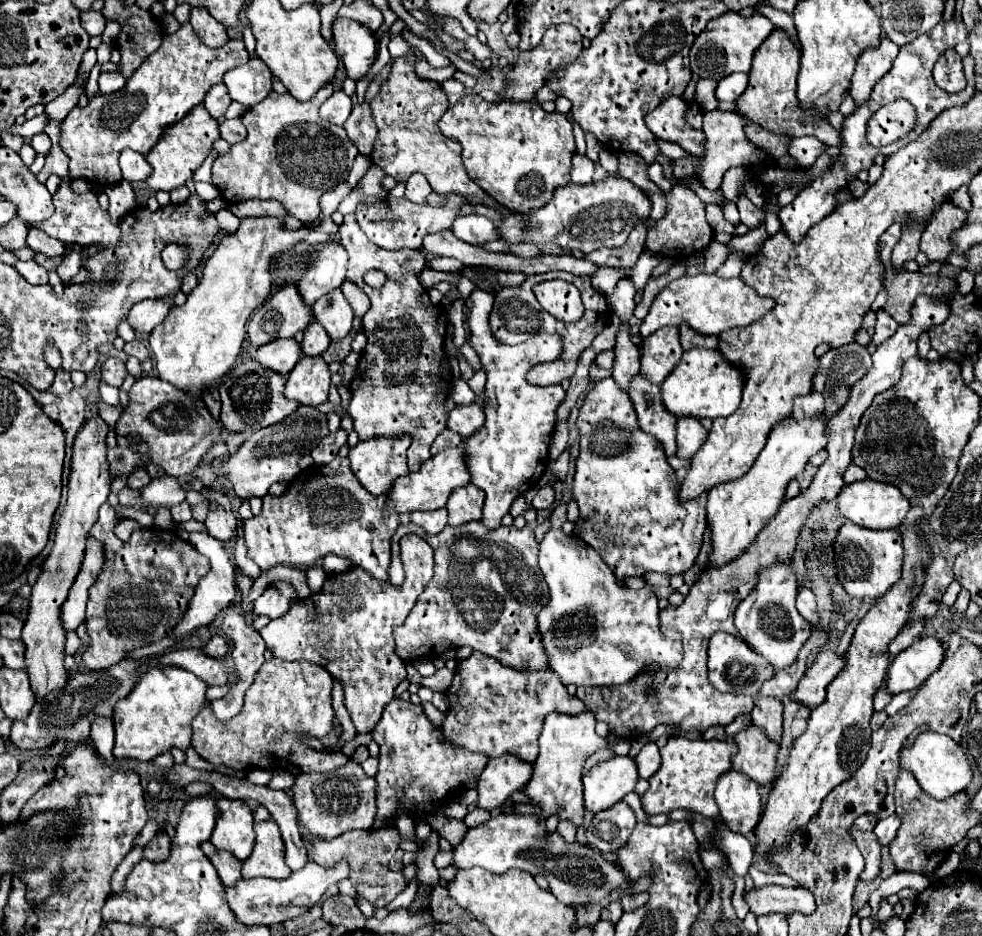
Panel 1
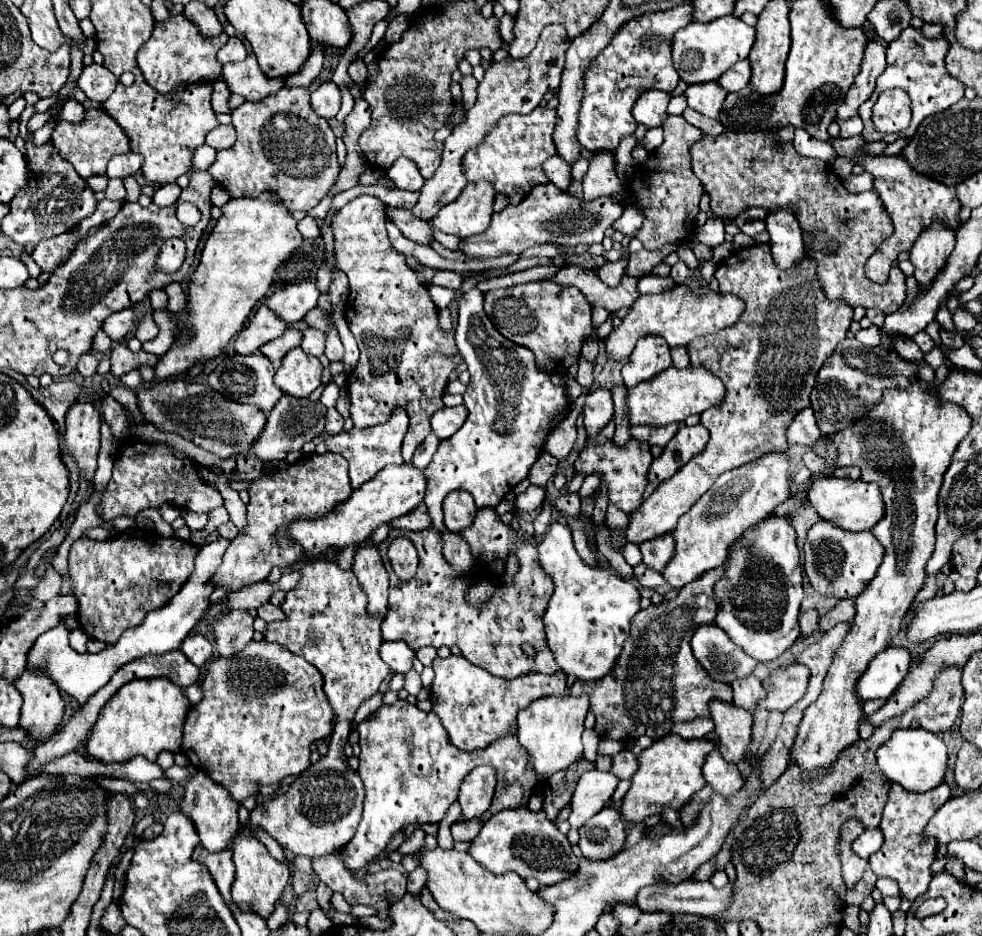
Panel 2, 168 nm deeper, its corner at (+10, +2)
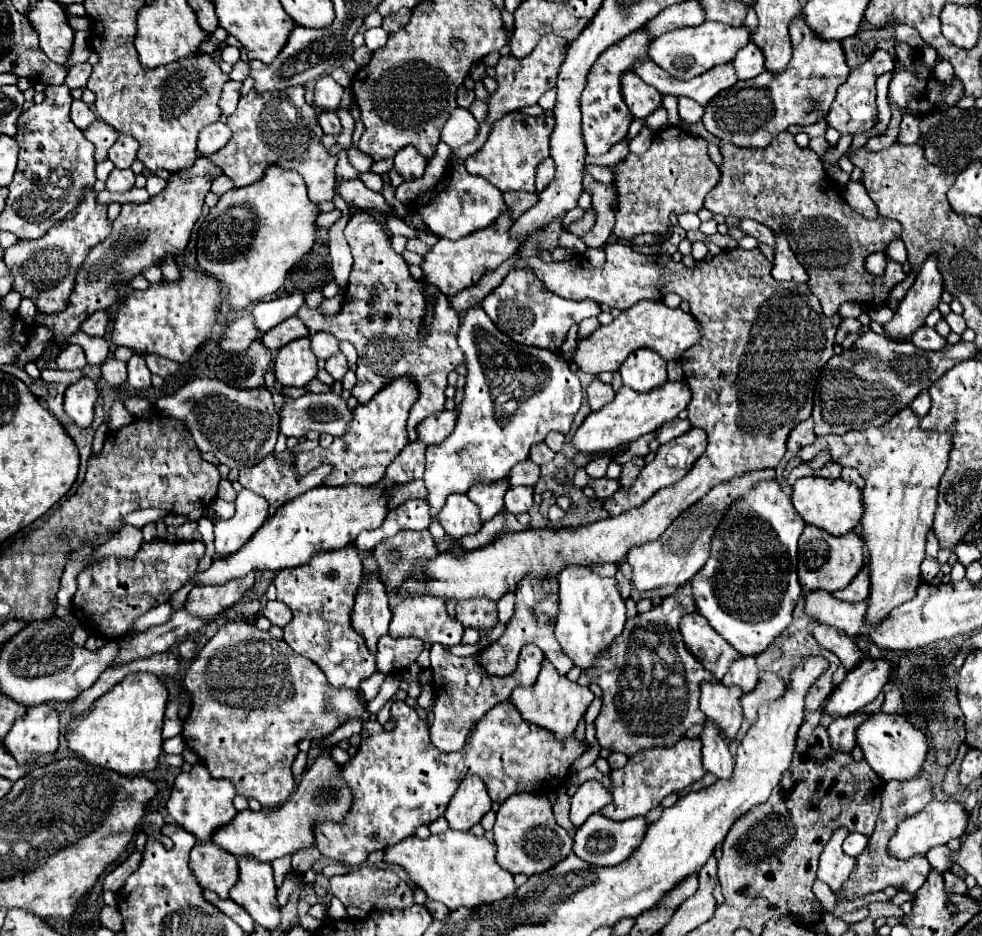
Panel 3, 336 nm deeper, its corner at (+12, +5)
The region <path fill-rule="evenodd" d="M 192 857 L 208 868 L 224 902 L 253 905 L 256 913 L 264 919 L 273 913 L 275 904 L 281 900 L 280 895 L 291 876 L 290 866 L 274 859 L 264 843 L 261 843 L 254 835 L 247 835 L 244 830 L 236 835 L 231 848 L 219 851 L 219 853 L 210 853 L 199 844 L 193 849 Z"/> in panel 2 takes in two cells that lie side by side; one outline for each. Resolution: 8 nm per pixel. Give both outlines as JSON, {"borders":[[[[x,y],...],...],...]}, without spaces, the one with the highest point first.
{"borders":[[[[241,830],[235,841],[232,841],[231,850],[236,870],[231,888],[231,902],[253,905],[256,913],[267,919],[273,913],[277,901],[281,900],[280,895],[291,876],[291,867],[274,859],[264,843],[254,835],[247,835],[244,830]]],[[[199,844],[193,849],[192,857],[208,868],[224,902],[231,902],[231,888],[236,873],[231,848],[219,853],[210,853]]]]}

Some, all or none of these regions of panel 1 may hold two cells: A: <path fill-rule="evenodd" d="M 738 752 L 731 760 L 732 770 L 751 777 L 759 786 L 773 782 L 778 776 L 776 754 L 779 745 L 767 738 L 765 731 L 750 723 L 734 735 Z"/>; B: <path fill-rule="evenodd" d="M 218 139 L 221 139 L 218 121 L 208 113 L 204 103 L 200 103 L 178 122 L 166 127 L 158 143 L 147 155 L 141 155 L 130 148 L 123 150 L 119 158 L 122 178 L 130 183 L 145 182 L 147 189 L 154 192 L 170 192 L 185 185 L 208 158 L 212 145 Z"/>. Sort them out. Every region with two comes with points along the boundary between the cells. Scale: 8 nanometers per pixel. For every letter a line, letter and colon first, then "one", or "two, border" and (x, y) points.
A: one
B: two, border (145, 155), (152, 169), (145, 182)

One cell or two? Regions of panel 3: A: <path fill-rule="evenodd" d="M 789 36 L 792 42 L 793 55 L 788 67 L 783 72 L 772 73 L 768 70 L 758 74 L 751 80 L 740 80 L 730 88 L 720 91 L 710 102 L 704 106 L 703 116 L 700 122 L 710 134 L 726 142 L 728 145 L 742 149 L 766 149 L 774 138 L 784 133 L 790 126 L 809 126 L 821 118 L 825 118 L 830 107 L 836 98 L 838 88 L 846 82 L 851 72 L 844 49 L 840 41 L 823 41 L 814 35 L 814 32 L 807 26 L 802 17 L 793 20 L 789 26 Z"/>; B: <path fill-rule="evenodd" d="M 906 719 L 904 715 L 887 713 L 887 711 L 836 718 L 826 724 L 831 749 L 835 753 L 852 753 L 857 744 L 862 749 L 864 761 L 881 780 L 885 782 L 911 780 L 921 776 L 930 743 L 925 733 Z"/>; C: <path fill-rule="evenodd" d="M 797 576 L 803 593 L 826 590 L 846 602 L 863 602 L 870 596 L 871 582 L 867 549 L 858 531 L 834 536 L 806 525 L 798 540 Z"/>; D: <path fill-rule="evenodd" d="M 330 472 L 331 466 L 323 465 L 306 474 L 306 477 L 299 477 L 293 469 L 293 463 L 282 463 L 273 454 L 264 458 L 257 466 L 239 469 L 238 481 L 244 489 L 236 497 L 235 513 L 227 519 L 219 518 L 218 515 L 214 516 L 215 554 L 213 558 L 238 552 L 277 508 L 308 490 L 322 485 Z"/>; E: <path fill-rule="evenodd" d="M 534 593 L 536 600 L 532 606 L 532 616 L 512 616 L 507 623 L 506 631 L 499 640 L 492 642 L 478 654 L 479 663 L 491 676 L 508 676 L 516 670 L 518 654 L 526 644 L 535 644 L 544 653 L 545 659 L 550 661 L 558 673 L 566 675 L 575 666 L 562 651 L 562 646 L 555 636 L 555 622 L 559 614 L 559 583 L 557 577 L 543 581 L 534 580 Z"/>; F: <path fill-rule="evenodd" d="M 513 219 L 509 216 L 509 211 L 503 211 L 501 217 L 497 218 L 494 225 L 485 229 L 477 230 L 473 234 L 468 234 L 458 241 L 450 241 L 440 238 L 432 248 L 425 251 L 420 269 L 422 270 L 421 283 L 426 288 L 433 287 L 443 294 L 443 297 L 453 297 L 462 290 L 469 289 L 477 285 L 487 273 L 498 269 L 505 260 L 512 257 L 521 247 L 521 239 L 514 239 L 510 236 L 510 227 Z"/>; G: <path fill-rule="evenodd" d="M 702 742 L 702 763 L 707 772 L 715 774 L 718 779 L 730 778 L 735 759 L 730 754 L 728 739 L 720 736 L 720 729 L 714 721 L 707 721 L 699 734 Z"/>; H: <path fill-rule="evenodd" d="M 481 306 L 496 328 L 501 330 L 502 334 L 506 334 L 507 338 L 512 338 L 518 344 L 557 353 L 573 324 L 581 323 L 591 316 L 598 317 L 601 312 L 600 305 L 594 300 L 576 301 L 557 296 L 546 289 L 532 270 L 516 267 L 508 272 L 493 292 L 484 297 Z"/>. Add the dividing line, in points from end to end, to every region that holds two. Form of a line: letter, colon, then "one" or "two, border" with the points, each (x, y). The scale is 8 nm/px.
A: one
B: two, border (867, 715), (854, 731), (854, 741), (856, 743)
C: two, border (867, 559), (846, 585), (833, 593)
D: two, border (244, 489), (250, 489), (265, 499), (269, 506), (269, 515)
E: one
F: one
G: one
H: one

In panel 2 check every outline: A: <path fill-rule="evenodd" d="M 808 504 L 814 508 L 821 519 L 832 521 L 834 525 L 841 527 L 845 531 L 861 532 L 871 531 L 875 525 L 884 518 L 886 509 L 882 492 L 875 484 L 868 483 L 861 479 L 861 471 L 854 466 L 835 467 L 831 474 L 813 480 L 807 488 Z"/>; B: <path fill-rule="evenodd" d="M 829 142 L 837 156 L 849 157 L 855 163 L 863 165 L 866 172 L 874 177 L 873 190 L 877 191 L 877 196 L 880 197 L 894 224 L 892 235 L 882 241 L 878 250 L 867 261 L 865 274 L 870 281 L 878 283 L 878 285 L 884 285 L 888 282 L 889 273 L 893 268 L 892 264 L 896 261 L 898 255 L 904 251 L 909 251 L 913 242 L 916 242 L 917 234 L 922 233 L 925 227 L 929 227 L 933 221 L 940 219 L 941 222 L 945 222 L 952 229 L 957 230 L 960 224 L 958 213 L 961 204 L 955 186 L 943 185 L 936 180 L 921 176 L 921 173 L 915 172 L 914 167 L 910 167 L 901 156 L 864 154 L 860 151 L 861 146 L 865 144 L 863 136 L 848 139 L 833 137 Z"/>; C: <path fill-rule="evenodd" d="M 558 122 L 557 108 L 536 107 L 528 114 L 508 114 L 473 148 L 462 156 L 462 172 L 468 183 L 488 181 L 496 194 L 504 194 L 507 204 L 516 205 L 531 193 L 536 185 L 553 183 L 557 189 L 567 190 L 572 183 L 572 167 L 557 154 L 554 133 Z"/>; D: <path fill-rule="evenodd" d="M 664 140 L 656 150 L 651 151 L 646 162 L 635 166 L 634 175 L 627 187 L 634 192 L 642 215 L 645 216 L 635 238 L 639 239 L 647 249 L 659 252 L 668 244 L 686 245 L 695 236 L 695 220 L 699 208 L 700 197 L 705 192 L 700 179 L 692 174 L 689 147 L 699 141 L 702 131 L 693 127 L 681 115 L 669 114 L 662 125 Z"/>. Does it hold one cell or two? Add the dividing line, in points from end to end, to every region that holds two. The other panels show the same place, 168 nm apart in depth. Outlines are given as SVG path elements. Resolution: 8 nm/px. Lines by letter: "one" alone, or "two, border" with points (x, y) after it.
A: two, border (830, 474), (838, 477), (860, 478)
B: one
C: two, border (556, 154), (542, 165), (543, 173), (549, 181)
D: one

